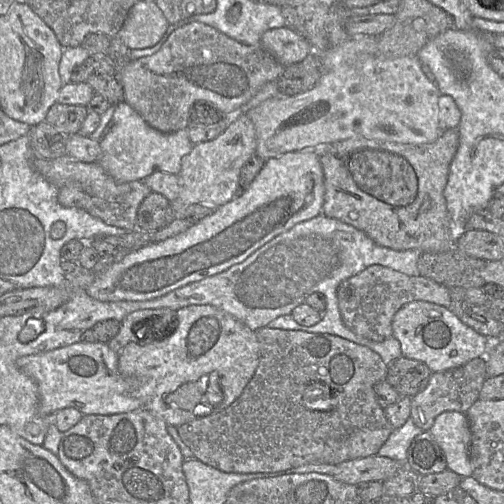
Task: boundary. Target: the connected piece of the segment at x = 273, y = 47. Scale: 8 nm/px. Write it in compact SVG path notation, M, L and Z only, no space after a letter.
M288 26L265 31L261 36L261 46L283 66L299 62L313 51L301 34Z

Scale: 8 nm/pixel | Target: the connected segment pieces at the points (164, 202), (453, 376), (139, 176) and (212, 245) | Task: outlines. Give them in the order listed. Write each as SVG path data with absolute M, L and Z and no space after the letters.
M151 192L138 208L133 231L155 232L174 218L169 201L163 195Z
M485 357L475 358L455 369L432 373L427 387L411 398L410 418L424 432L429 432L436 417L443 412L457 411L466 414L479 399L487 377Z
M125 101L114 106L114 115L98 140L101 154L97 163L100 167L121 183L143 181L155 172L178 175L182 159L190 153L193 147L187 128L172 133L163 133L152 128Z
M318 149L285 153L270 158L253 182L239 197L221 205L186 231L161 242L150 243L129 251L122 260L99 271L86 293L101 302L146 301L163 296L177 288L221 273L246 260L256 250L296 224L322 214L324 176Z

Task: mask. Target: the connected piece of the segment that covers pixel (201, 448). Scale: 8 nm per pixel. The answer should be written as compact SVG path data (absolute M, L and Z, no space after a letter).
M266 326L257 329L255 334L259 345L259 363L242 394L226 409L177 427L182 441L190 448L197 460L226 473L263 473L278 472L306 464L338 465L350 460L377 455L381 446L395 430L387 420L384 409L377 402L374 391L375 385L386 379L388 366L377 353L368 347L327 333L273 329Z

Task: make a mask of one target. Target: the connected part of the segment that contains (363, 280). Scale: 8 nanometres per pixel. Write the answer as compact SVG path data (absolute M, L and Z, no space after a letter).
M372 265L342 281L337 288L337 299L343 323L353 333L374 342L392 336L395 313L407 303L425 301L450 309L451 292L446 286L422 276L408 276L381 265Z

